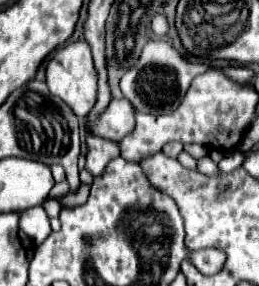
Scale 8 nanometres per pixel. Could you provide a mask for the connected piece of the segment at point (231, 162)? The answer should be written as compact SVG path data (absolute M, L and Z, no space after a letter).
M236 150L233 154L224 156L223 159L219 162L218 167L221 172L229 173L240 167L243 162L243 153L240 150Z

